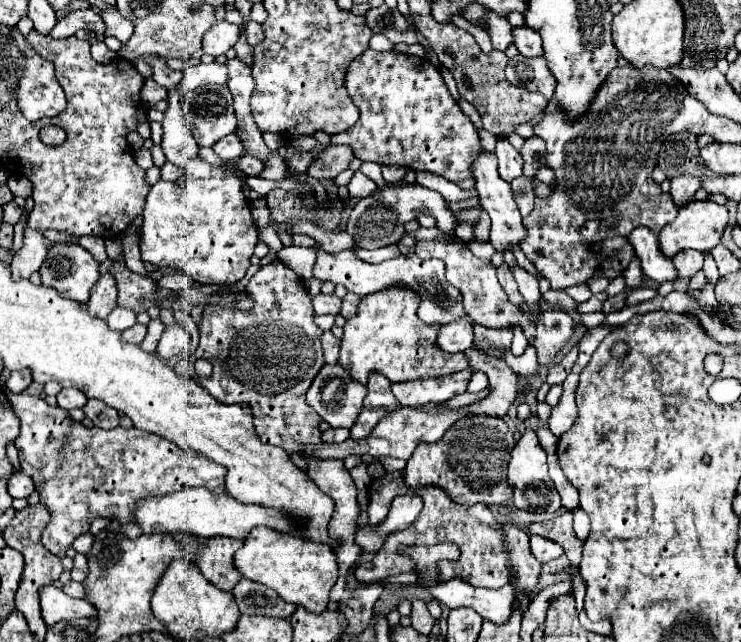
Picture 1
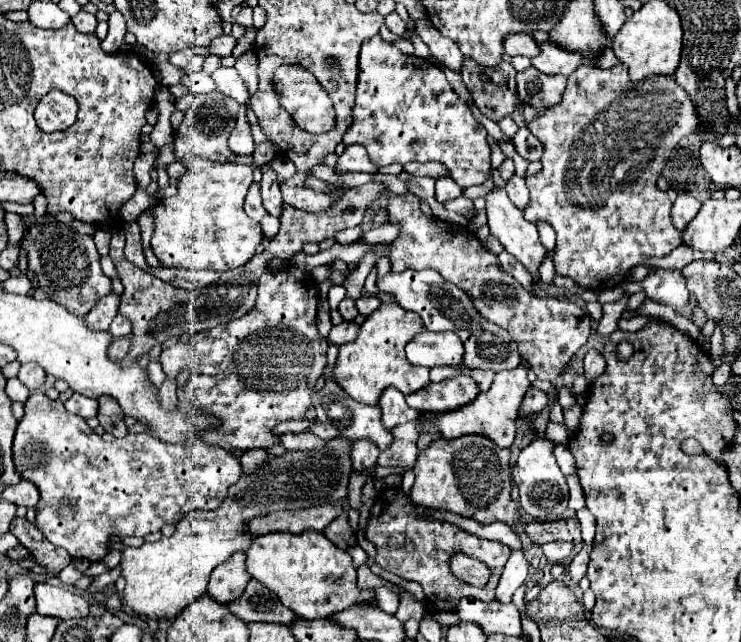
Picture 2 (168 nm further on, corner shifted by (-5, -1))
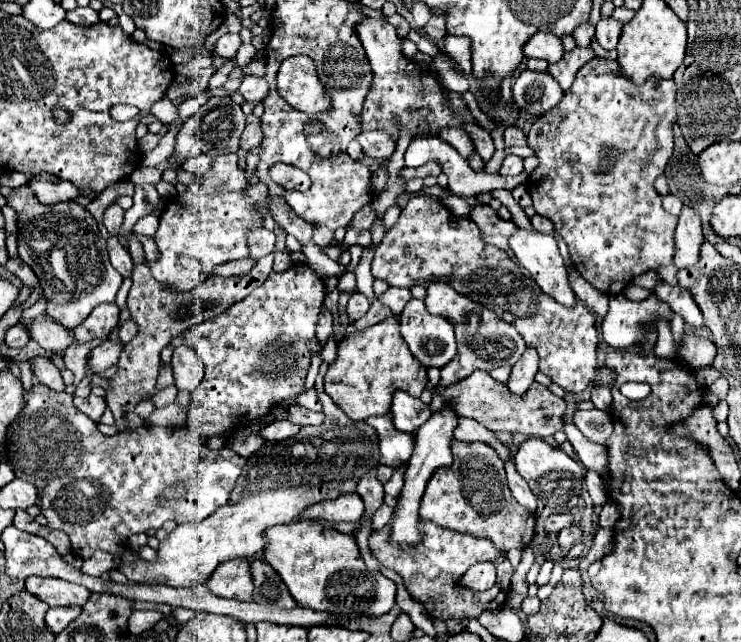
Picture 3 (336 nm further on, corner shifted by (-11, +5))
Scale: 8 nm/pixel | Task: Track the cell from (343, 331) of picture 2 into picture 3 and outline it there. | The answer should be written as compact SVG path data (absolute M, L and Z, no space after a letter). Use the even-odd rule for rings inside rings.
M375 300L375 302L371 304L369 312L367 312L363 318L355 320L353 326L355 326L355 330L365 330L365 328L369 328L369 326L373 326L373 324L379 324L381 320L385 320L385 318L389 318L389 316L393 316L393 312L391 312L389 308L385 308L383 304L379 304L379 300Z

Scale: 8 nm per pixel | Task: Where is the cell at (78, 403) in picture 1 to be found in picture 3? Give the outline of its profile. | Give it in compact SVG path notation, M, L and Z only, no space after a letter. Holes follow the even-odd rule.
M91 394L87 398L75 398L75 408L81 410L83 414L87 414L93 422L99 424L99 418L103 416L103 412L105 412L107 406L105 406L105 400L103 398Z

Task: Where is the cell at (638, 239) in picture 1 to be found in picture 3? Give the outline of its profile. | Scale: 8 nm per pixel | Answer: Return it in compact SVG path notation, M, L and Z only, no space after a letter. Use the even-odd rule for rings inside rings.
M661 282L659 288L655 288L655 296L659 300L667 302L673 308L673 312L683 316L683 320L689 326L693 326L693 328L705 328L703 314L699 312L699 306L691 298L691 294L687 294L685 288L681 288L681 286L669 286L667 282Z

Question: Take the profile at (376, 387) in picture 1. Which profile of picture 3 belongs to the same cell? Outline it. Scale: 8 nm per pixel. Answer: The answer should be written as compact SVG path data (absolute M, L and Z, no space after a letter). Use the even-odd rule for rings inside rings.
M397 392L393 396L391 414L393 414L393 424L397 430L413 434L421 424L425 424L429 420L431 410L419 398L407 396L405 392Z

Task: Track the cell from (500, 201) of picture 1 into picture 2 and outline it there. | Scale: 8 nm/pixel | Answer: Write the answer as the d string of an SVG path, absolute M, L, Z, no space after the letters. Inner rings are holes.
M493 188L487 196L487 218L489 218L489 228L491 228L491 234L503 244L503 248L513 254L533 276L533 280L539 280L539 264L545 256L545 246L541 244L539 240L539 232L537 232L537 226L535 224L529 224L525 218L523 218L523 210L515 208L515 204L509 200L505 188Z

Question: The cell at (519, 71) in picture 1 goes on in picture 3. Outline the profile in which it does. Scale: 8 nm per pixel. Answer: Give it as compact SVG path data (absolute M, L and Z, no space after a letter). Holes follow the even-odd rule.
M523 70L511 90L519 110L529 112L531 116L541 116L543 112L555 108L563 98L563 90L557 80L547 72Z

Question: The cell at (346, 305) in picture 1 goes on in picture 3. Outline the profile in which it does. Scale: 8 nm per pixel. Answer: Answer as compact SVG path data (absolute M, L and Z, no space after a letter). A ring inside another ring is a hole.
M389 288L379 300L387 308L391 308L395 314L399 314L399 312L403 312L407 300L411 300L411 290L409 288Z

